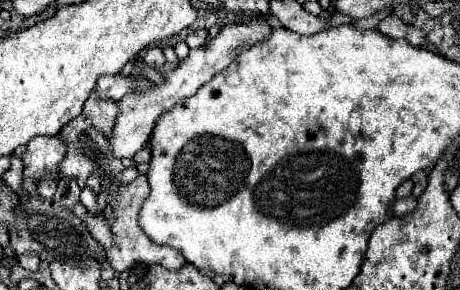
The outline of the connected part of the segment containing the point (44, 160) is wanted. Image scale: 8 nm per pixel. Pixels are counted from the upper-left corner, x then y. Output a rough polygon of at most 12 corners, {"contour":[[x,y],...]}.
{"contour":[[34,137],[24,177],[58,171],[66,147],[58,137]]}

